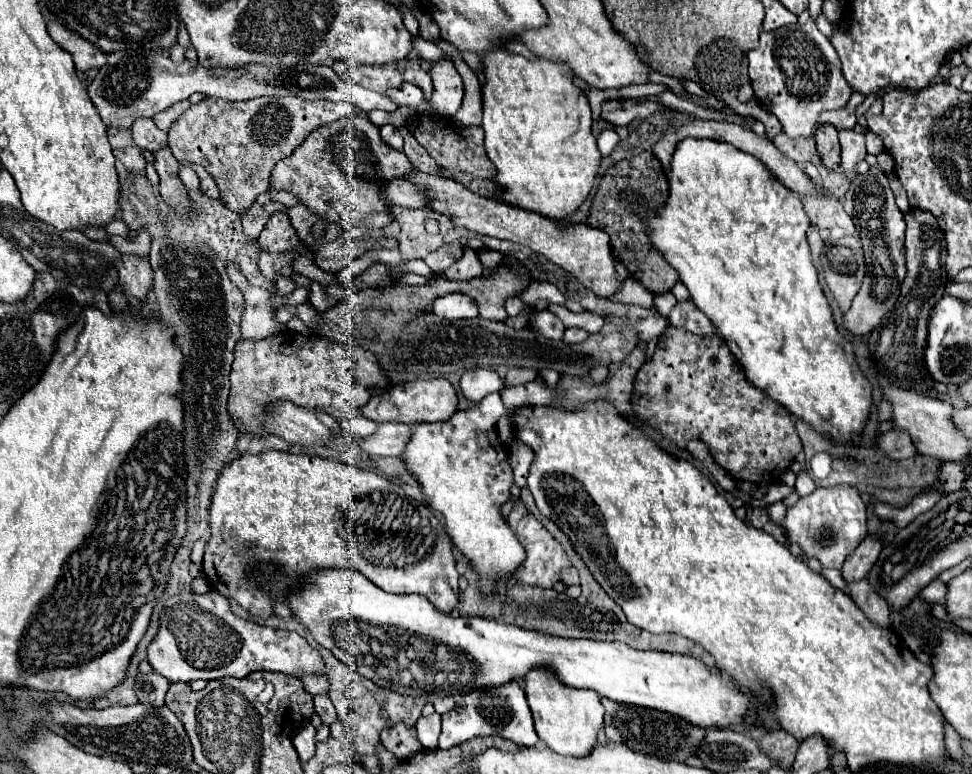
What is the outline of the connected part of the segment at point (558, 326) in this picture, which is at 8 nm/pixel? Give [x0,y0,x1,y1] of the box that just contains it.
[530,310,564,340]

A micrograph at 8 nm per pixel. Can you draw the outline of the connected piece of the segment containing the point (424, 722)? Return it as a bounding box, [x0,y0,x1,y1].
[416,714,440,750]

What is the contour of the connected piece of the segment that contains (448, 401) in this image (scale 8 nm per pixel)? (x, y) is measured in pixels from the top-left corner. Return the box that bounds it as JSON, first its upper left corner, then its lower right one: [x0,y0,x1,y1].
[362,380,458,422]

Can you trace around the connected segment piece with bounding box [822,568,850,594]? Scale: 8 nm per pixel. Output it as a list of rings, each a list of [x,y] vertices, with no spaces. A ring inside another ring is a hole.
[[[823,568],[822,575],[834,586],[836,589],[841,589],[844,593],[850,594],[847,584],[844,582],[840,570]]]

